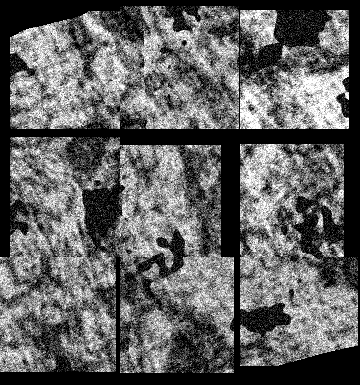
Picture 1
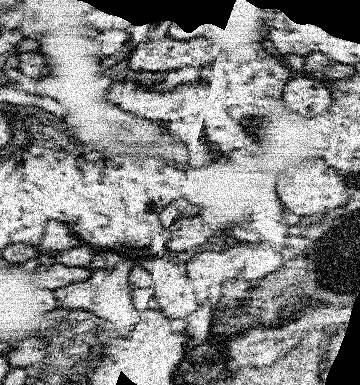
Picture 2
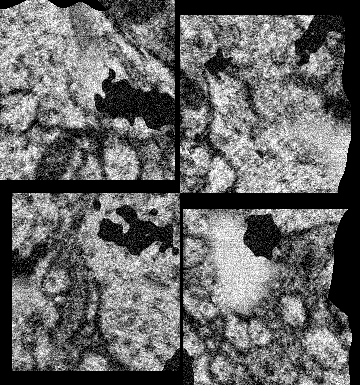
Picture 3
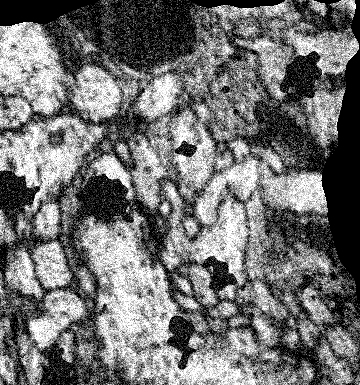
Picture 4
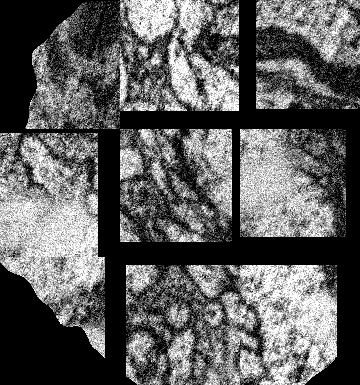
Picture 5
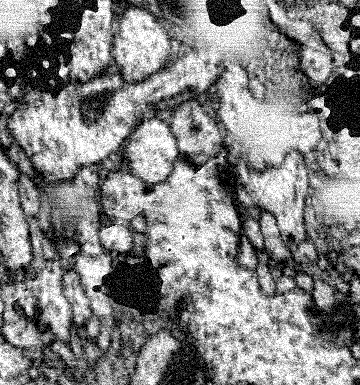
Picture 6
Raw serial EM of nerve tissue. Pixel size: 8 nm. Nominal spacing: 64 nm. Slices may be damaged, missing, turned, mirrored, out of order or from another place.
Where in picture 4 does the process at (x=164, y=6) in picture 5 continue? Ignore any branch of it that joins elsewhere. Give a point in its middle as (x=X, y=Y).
(x=97, y=97)

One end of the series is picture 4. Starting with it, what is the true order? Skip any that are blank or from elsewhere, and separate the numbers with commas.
4, 6, 2, 1, 3, 5

